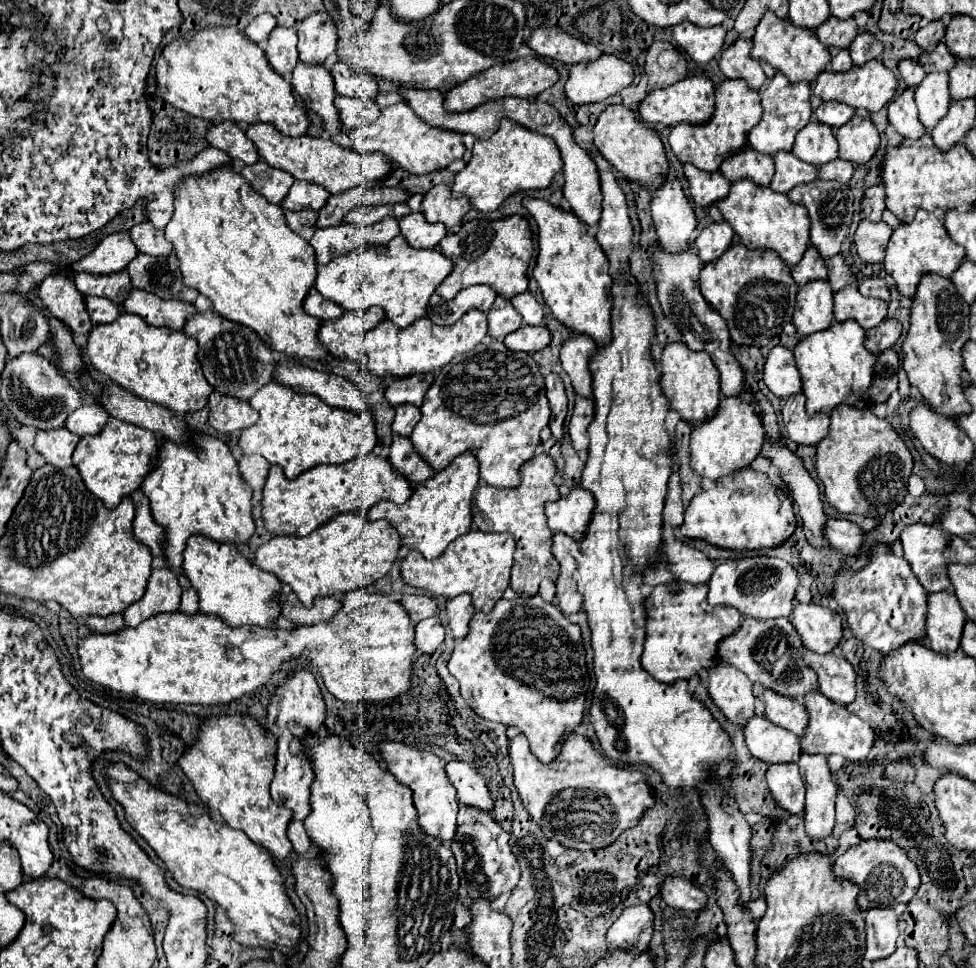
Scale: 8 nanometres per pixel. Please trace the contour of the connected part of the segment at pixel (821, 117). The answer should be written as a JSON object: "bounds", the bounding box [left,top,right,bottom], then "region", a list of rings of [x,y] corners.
{"bounds":[816,103,856,129],"region":[[[822,103],[820,109],[816,111],[816,117],[820,123],[838,129],[842,125],[846,125],[852,117],[854,117],[856,109],[844,105],[844,103]]]}

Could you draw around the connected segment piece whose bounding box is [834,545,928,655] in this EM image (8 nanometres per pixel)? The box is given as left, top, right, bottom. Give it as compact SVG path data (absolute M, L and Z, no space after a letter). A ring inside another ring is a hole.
M886 545L874 547L870 563L862 571L852 573L848 569L842 569L836 573L834 599L844 609L854 637L858 637L862 643L870 645L872 649L880 651L882 655L890 655L892 651L900 649L902 645L906 645L910 641L924 641L924 637L926 637L926 599L928 599L928 593L924 591L924 587L920 587L918 579L912 575L910 565L902 557L898 559L892 553L892 549ZM888 595L900 595L900 601L904 601L904 605L908 605L910 615L906 613L906 621L902 625L902 629L908 633L904 633L902 629L890 627L886 617L880 613L880 609L884 607L884 599L888 599Z

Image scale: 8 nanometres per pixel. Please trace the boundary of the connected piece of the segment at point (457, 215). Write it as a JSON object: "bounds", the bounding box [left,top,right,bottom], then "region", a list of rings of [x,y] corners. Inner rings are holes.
{"bounds":[422,185,470,229],"region":[[[434,185],[422,201],[422,213],[428,223],[444,223],[448,229],[462,223],[462,217],[470,211],[468,199],[454,199],[450,185]]]}

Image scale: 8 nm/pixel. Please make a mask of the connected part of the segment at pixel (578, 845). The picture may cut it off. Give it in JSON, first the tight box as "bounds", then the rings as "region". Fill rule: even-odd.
{"bounds":[510,733,654,849],"region":[[[572,733],[556,761],[542,764],[532,754],[528,740],[518,735],[510,741],[514,785],[522,805],[546,837],[554,837],[568,849],[604,849],[624,831],[638,825],[642,813],[654,805],[646,775],[612,765],[594,749],[588,737]],[[554,762],[554,763],[553,763]],[[548,805],[548,813],[544,813]]]}

